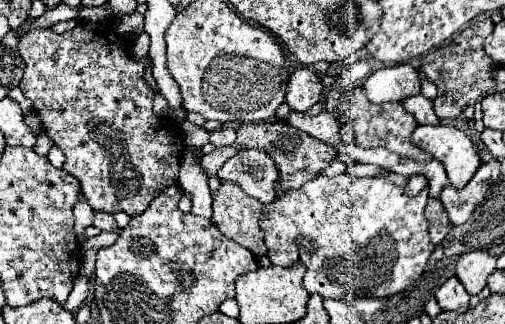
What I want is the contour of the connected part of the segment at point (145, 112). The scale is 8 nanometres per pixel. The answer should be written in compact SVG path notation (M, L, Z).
M88 22L88 28L86 26L78 26L70 32L64 32L64 34L56 34L52 30L30 30L28 34L24 34L18 42L18 50L20 50L20 56L26 64L26 70L24 70L24 86L22 92L26 98L32 100L34 104L34 110L36 114L40 116L40 122L44 126L44 132L52 138L52 142L64 152L66 156L66 162L64 162L64 170L72 176L76 176L82 184L82 194L88 198L88 204L96 210L96 212L126 212L130 216L136 216L136 214L142 214L148 204L168 186L168 184L174 184L176 178L178 178L178 164L180 164L180 156L182 156L182 150L184 150L184 142L182 142L182 136L180 136L180 130L174 122L164 122L162 118L154 116L152 112L152 102L154 102L154 92L152 88L146 84L144 80L144 62L132 62L130 56L126 54L124 50L124 44L122 40L114 34L112 30L112 22L98 22L98 24L92 24Z

